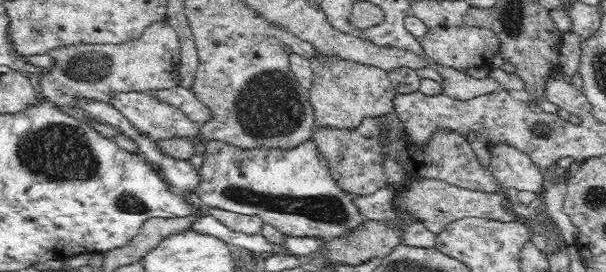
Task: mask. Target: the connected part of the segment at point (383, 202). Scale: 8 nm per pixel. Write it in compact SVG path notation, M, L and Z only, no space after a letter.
M393 187L380 188L378 192L368 196L355 195L354 203L360 214L368 221L388 221L392 223L397 219L396 206L392 204L396 196Z

